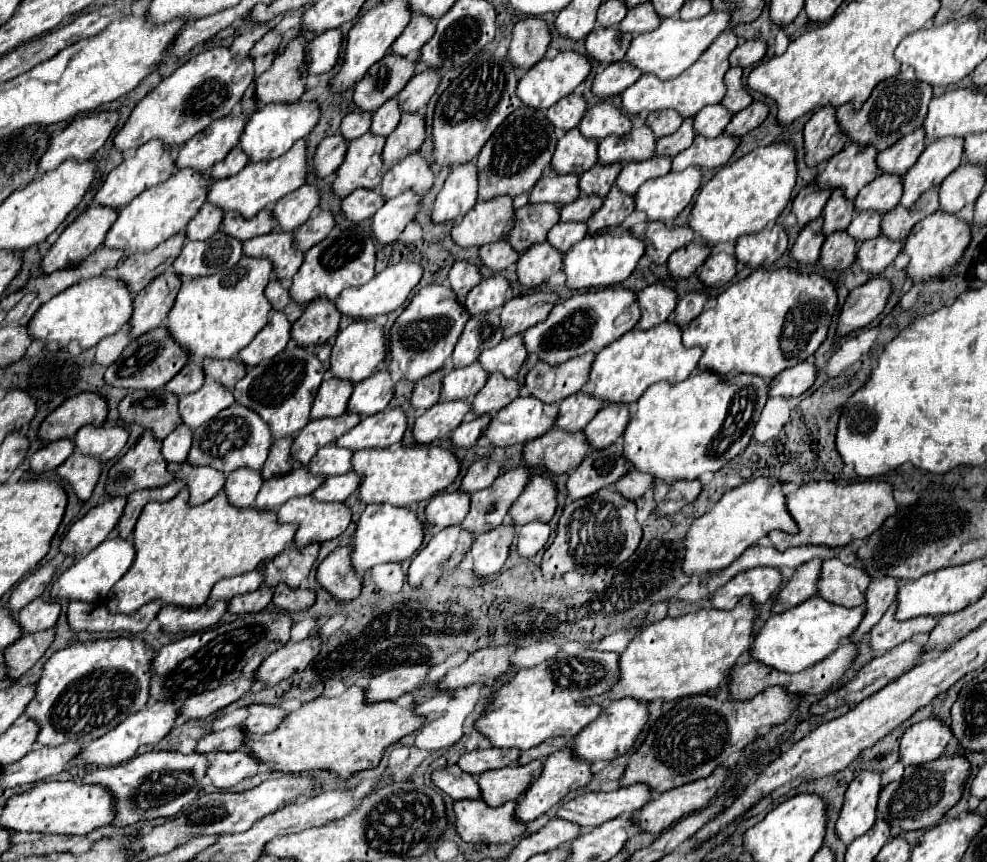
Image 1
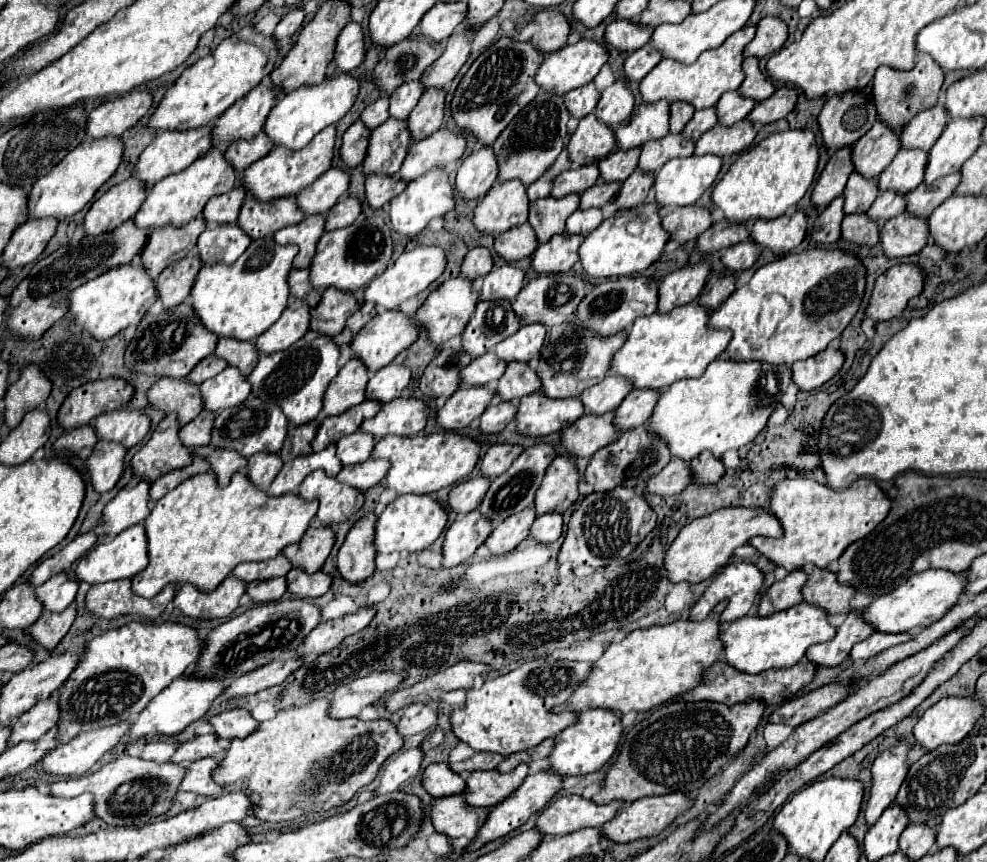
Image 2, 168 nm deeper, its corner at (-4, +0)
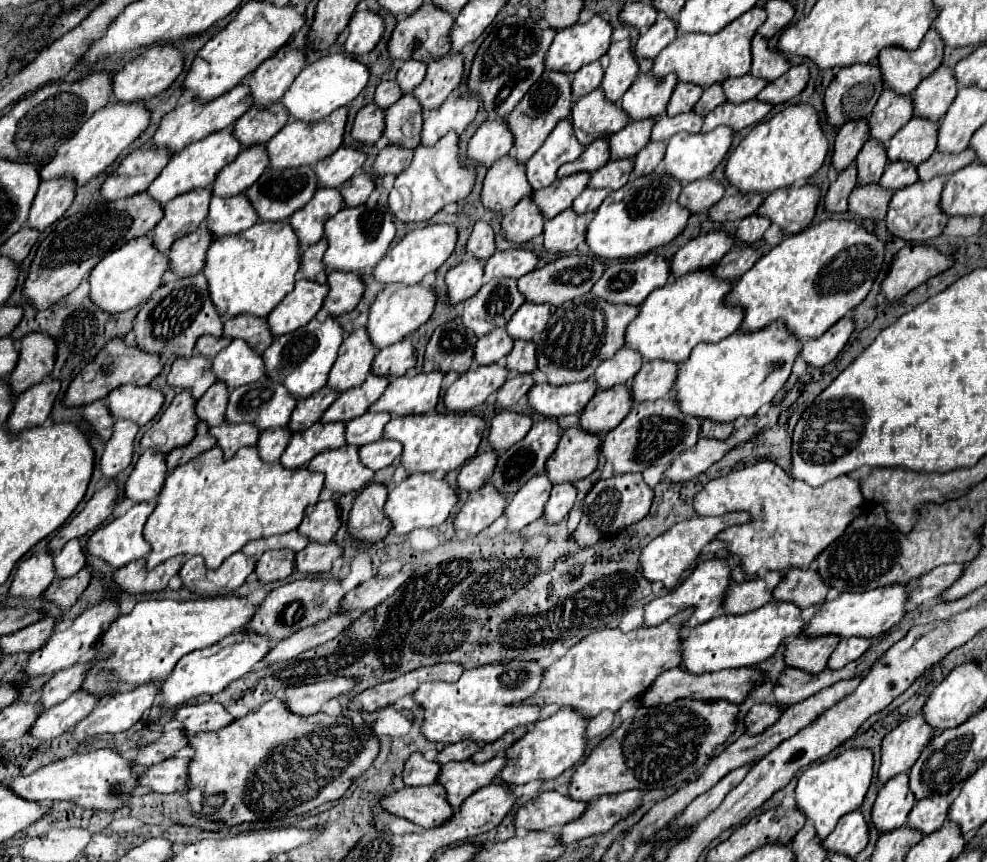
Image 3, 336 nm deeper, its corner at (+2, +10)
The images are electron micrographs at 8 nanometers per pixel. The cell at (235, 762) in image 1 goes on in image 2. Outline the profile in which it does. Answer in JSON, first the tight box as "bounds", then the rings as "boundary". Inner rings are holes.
{"bounds":[178,757,222,797],"boundary":[[[212,757],[190,763],[186,767],[178,791],[192,791],[196,795],[206,795],[206,797],[216,797],[218,793],[222,793],[222,787],[214,785],[214,781],[210,779],[210,771],[214,769],[214,765],[218,765],[218,761]]]}

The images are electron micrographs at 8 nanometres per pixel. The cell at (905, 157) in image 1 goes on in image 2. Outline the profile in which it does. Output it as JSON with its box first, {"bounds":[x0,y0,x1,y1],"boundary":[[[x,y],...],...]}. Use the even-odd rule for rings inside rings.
{"bounds":[902,103,948,151],"boundary":[[[936,103],[932,109],[916,113],[910,125],[906,125],[902,131],[902,147],[930,151],[934,141],[942,135],[946,123],[948,123],[948,113],[942,103]]]}

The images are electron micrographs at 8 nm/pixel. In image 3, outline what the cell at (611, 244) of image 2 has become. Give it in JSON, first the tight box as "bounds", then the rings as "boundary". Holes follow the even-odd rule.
{"bounds":[586,173,690,259],"boundary":[[[668,173],[630,179],[622,189],[612,191],[612,195],[608,195],[598,207],[588,225],[586,245],[598,259],[628,259],[646,255],[656,247],[670,243],[690,217],[690,213],[678,205],[680,189],[682,185]]]}

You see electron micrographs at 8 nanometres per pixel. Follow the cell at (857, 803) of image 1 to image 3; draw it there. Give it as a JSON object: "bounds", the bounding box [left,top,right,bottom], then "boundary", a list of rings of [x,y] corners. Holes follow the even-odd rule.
{"bounds":[878,713,934,785],"boundary":[[[922,713],[902,721],[896,729],[892,729],[882,739],[878,783],[884,785],[892,777],[910,769],[912,763],[916,763],[916,759],[920,757],[920,751],[928,745],[932,737],[934,737],[934,731],[924,721]]]}

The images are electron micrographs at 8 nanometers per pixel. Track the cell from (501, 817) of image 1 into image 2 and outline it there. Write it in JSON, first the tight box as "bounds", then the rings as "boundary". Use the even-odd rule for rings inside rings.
{"bounds":[430,795,490,841],"boundary":[[[450,795],[432,801],[430,821],[438,833],[450,839],[466,837],[468,841],[472,841],[484,821],[486,811],[490,809],[466,805],[462,795]]]}

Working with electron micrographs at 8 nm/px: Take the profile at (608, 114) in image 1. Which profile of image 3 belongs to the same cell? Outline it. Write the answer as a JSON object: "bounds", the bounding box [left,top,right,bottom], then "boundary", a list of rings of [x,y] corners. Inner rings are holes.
{"bounds":[600,39,638,103],"boundary":[[[628,39],[612,43],[606,55],[610,59],[610,65],[604,73],[604,79],[602,79],[600,87],[602,87],[608,101],[618,103],[620,97],[634,83],[634,75],[638,73],[638,63],[636,63],[636,57],[630,51],[630,41]]]}

